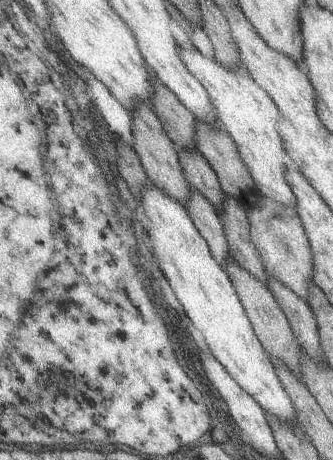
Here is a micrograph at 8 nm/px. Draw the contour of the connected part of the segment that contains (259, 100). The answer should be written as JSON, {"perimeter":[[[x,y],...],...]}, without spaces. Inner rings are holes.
{"perimeter":[[[179,45],[179,50],[187,70],[205,87],[210,103],[214,106],[217,122],[233,139],[259,195],[295,208],[294,194],[285,176],[291,163],[282,156],[284,148],[277,128],[280,116],[267,91],[253,80],[244,67],[224,67],[215,59],[204,56],[194,46],[184,48]]]}

